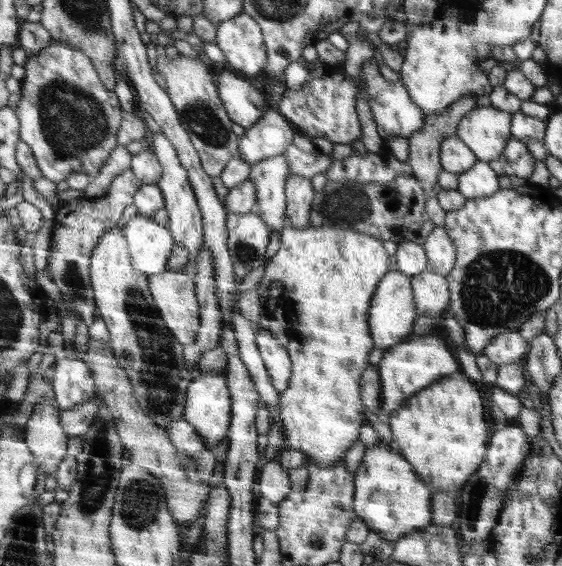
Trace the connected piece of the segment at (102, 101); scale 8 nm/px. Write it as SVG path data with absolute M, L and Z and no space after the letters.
M55 42L40 54L32 55L26 63L25 70L23 92L20 94L22 98L16 111L22 119L22 138L33 148L42 175L55 183L67 181L76 173L95 177L112 150L118 146L116 132L122 118L116 94L102 86L102 78L96 76L96 68L91 63L91 58L84 56L80 49L69 44Z

